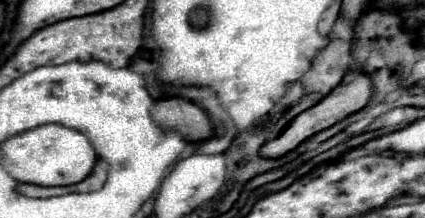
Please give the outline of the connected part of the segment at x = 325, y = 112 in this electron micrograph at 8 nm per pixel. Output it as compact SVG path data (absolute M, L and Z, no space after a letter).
M346 72L346 76L342 78L342 82L340 82L328 96L324 96L318 104L314 104L312 108L308 108L308 110L304 110L302 114L298 114L278 138L266 142L266 144L260 148L260 156L264 156L264 158L280 158L280 156L284 156L286 152L294 150L300 142L304 142L308 136L312 136L312 134L320 132L320 130L324 130L324 128L340 122L340 120L346 118L348 114L354 114L354 112L362 110L362 108L368 104L370 96L372 96L370 76L368 76L368 74L362 74L362 72Z

